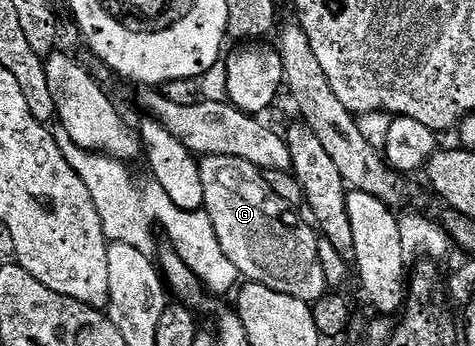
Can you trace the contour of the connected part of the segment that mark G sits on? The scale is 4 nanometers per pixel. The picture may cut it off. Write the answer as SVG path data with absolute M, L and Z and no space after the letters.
M222 155L204 156L199 164L205 202L203 209L211 217L211 225L215 225L215 237L219 237L219 245L227 261L235 265L238 276L250 283L267 285L267 289L275 289L275 293L287 293L287 297L295 297L310 305L327 294L323 265L319 265L318 232L308 222L305 224L297 216L296 210L287 209L281 199L271 193L261 168L251 165L251 161Z

